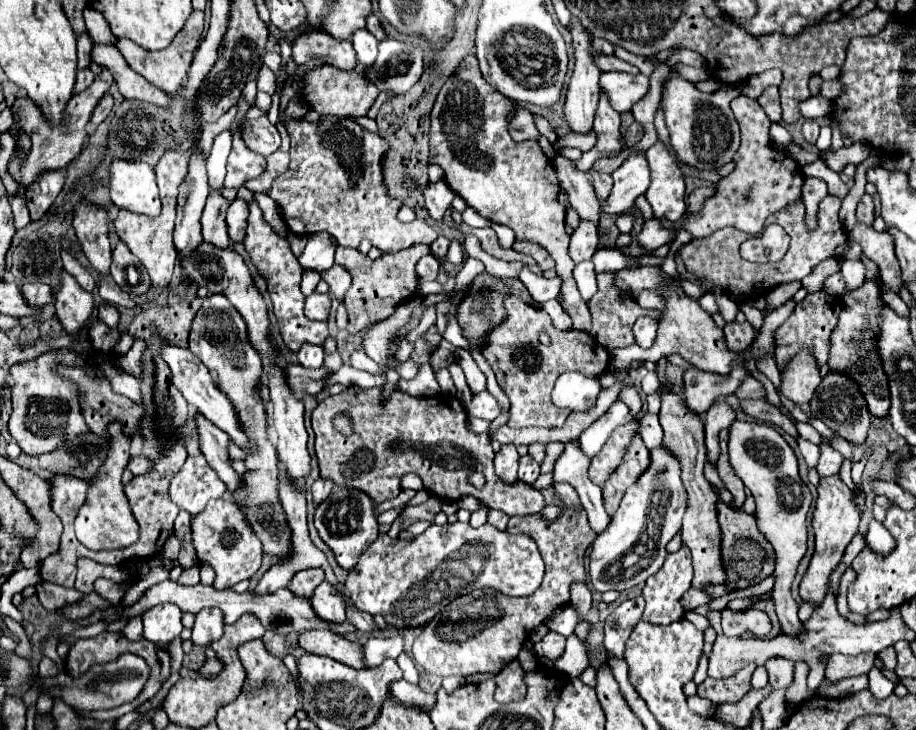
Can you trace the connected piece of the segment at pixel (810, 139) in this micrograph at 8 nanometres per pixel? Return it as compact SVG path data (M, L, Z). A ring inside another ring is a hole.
M806 120L804 126L802 126L802 134L806 138L808 144L814 144L816 138L818 138L818 132L820 132L820 124L816 120Z

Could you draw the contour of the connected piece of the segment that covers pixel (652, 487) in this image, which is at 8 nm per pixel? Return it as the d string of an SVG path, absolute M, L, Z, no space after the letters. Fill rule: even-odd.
M658 446L650 450L648 468L636 480L636 484L626 490L610 526L594 540L588 566L588 576L594 590L630 590L638 584L644 584L648 576L660 568L666 556L666 544L674 538L676 532L680 532L682 516L688 508L688 494L680 472L680 460L672 456L668 448Z

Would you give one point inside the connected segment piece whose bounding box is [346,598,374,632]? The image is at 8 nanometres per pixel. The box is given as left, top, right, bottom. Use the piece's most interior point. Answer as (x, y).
(364, 623)

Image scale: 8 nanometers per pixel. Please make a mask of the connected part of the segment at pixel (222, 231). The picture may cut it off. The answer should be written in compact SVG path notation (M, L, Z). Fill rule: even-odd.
M212 190L204 212L202 212L202 236L216 246L228 246L230 238L226 232L226 210L230 200L222 196L222 190Z

